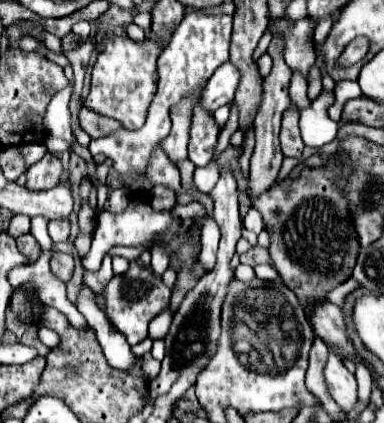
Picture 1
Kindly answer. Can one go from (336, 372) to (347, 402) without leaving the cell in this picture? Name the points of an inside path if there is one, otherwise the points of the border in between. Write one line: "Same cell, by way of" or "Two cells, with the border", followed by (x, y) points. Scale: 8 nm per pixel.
Same cell, by way of (346, 387)

